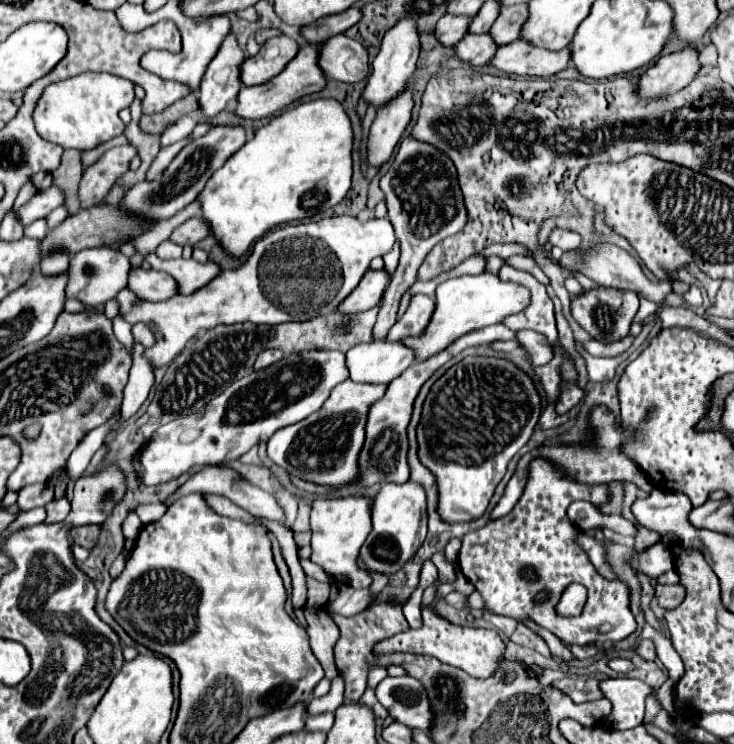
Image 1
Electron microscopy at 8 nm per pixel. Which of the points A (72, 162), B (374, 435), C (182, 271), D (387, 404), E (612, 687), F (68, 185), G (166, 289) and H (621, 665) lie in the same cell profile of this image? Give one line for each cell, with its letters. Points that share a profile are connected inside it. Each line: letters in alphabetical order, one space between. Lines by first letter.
A F
B D
C
E
G
H

